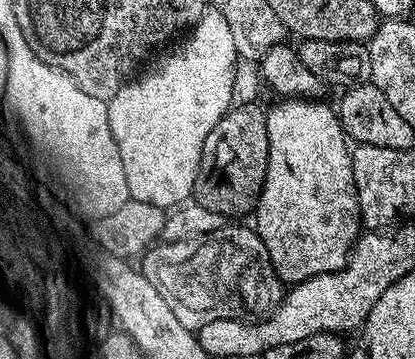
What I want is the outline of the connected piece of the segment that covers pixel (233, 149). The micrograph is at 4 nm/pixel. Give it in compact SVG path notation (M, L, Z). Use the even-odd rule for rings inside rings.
M253 102L234 105L211 128L211 136L207 136L201 167L197 173L197 183L193 189L195 200L203 204L203 208L211 208L211 212L224 214L226 219L233 220L236 214L252 215L257 203L261 201L261 193L265 190L267 180L267 164L269 163L269 141L267 140L267 113L260 110Z

